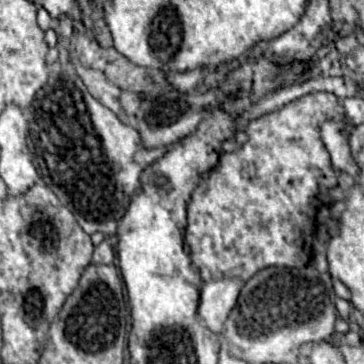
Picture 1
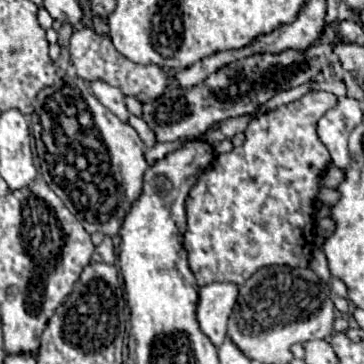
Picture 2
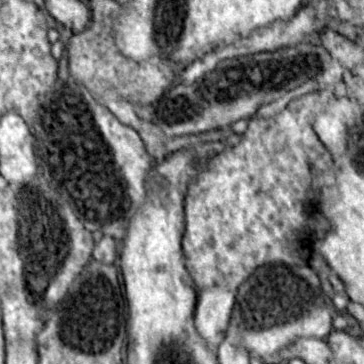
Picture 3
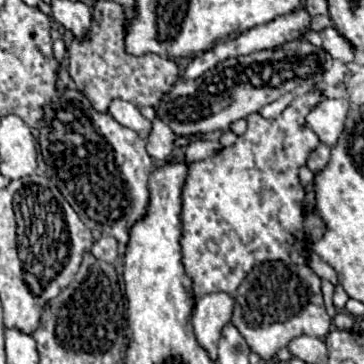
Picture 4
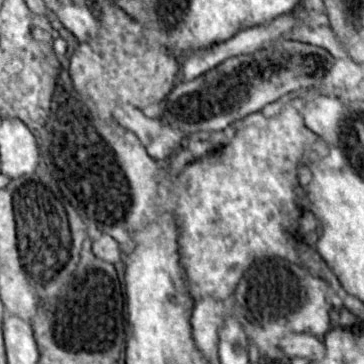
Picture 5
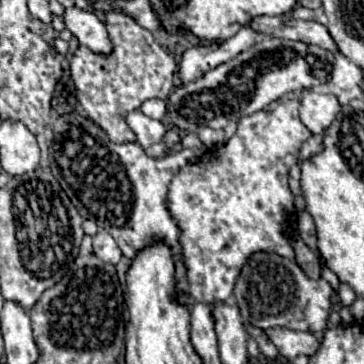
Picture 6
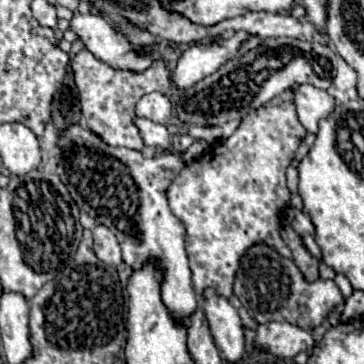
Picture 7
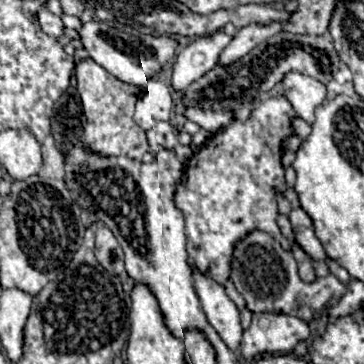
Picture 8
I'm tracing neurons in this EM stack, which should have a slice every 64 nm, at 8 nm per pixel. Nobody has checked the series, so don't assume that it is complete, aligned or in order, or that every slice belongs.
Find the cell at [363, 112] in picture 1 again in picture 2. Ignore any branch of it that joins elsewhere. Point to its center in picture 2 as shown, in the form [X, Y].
[334, 128]

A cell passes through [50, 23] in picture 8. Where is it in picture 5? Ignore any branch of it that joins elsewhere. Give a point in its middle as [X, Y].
[33, 0]

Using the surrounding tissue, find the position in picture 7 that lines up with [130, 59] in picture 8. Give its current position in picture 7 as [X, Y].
[129, 54]

